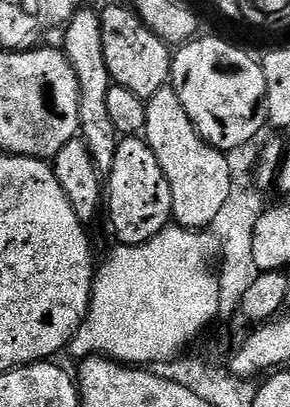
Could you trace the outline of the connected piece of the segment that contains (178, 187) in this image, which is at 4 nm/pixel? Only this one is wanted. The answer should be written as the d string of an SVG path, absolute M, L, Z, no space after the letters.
M166 85L150 97L146 104L146 125L143 138L149 144L167 185L171 185L173 219L182 227L205 229L215 221L219 209L226 204L232 189L232 173L228 169L226 152L217 151L195 129L183 101Z

